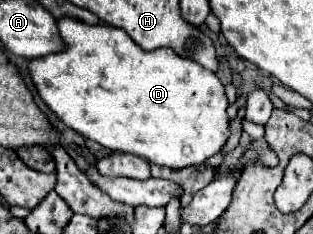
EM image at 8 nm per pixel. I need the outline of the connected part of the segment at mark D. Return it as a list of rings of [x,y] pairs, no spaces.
[[[63,16],[57,20],[57,28],[63,40],[63,50],[29,60],[27,68],[41,100],[69,128],[109,150],[131,152],[167,168],[199,166],[221,150],[229,138],[229,118],[225,114],[229,102],[215,72],[189,58],[177,56],[167,48],[145,52],[131,42],[131,36],[125,30],[113,26],[91,26],[77,18]]]

